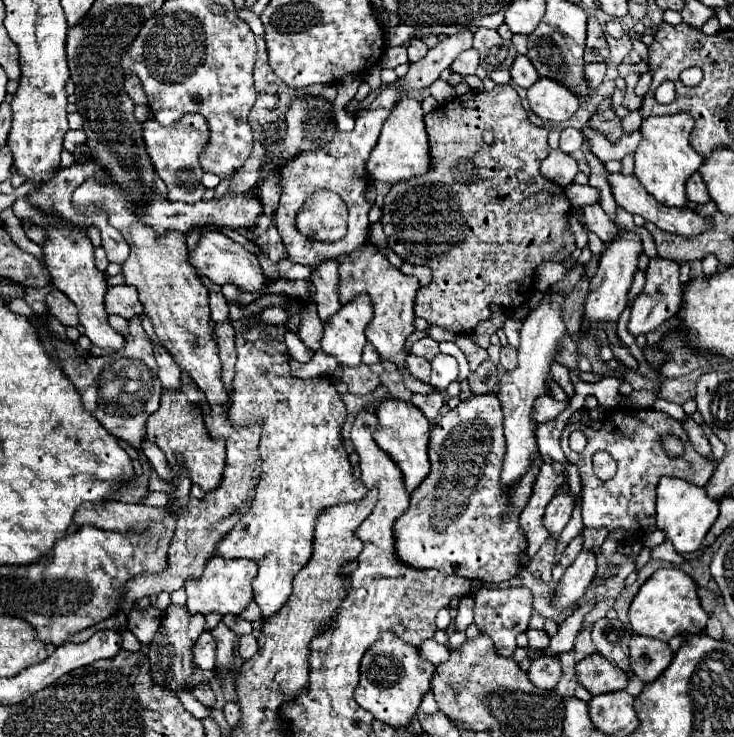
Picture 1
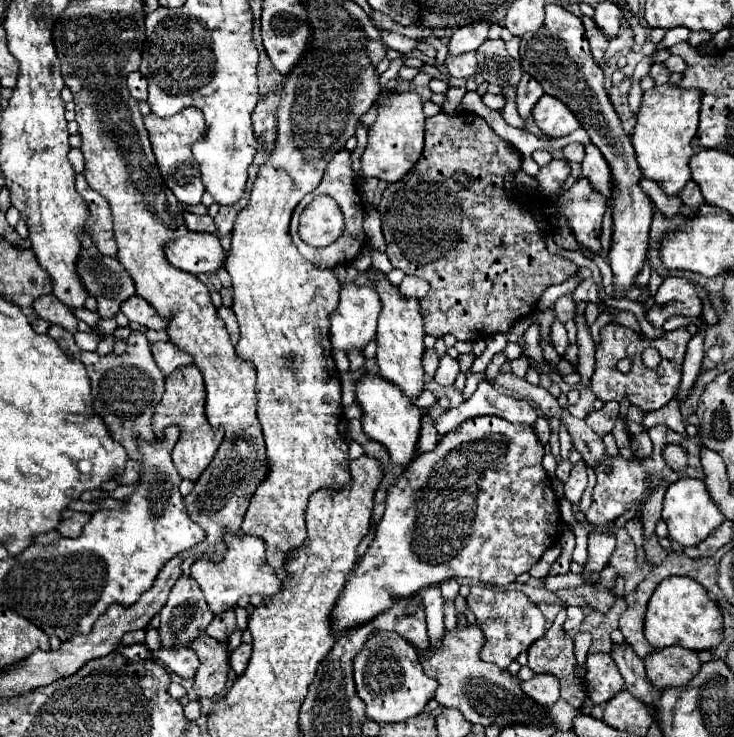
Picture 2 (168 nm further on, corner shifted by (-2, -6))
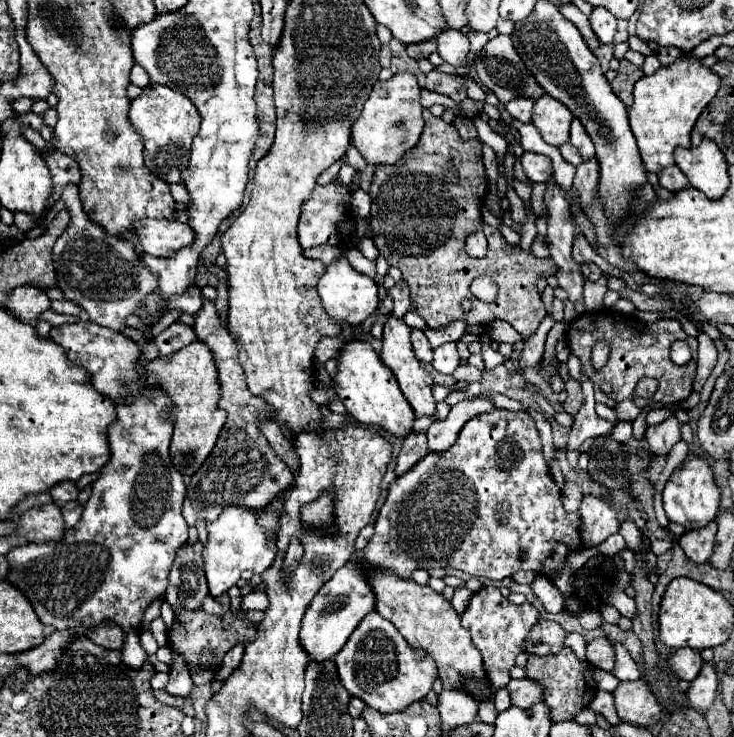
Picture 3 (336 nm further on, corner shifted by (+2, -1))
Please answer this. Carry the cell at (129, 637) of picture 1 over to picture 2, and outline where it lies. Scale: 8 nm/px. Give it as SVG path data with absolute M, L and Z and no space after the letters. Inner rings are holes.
M176 646L158 651L150 651L149 659L163 660L165 666L171 668L175 674L179 674L181 678L193 678L197 668L199 668L199 664L201 664L195 650L191 650L191 648L178 648Z

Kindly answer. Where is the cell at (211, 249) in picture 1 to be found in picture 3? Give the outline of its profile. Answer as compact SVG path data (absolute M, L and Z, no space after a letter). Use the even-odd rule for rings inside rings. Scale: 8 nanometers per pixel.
M141 219L133 223L133 231L145 253L153 257L171 257L179 249L193 243L193 229L187 223L167 219Z

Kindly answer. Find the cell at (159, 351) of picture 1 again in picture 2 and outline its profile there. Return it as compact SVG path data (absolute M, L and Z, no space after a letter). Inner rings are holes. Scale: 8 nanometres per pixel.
M155 342L151 344L153 350L153 358L157 362L157 366L161 368L161 372L165 376L171 376L173 372L193 364L193 358L189 358L189 354L181 352L177 346L169 344L169 342Z

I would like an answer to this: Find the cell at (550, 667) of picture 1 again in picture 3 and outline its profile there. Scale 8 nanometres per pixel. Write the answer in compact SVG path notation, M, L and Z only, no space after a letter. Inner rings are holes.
M511 679L509 685L509 697L513 707L531 707L541 701L541 685L535 685L531 679Z

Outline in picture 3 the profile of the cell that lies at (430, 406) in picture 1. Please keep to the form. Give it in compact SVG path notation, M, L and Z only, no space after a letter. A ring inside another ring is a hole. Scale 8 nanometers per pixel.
M411 433L403 439L403 447L401 453L397 457L397 465L395 465L395 475L403 475L407 473L413 465L417 465L417 461L421 461L421 457L427 455L427 441L425 441L425 433Z

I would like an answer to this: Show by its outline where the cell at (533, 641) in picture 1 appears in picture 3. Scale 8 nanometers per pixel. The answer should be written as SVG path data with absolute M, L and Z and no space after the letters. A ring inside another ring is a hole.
M563 647L559 655L547 655L547 657L535 657L529 655L527 661L527 677L537 681L543 689L543 703L549 707L549 717L553 721L565 721L573 719L579 711L583 711L589 701L593 701L597 693L597 683L593 675L589 673L593 667L587 661L579 661L575 653L569 647Z

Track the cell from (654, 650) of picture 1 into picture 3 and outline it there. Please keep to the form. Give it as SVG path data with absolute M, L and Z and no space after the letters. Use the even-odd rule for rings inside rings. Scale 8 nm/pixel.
M677 649L671 655L669 665L673 667L673 673L683 679L683 681L693 681L697 677L697 673L703 667L703 659L695 649Z

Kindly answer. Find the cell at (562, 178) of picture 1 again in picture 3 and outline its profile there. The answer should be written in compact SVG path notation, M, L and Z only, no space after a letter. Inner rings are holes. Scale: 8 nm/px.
M523 153L523 171L527 175L529 181L537 183L537 181L547 181L553 175L553 167L551 167L551 159L539 153Z

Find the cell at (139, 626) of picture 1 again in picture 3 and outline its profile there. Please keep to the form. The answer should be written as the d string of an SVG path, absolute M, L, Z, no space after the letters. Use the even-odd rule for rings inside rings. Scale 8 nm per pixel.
M109 623L109 625L99 625L99 629L89 631L87 637L89 637L93 643L97 643L97 645L101 645L101 647L105 647L105 649L121 649L125 633L123 633L123 629L121 629L119 625Z

